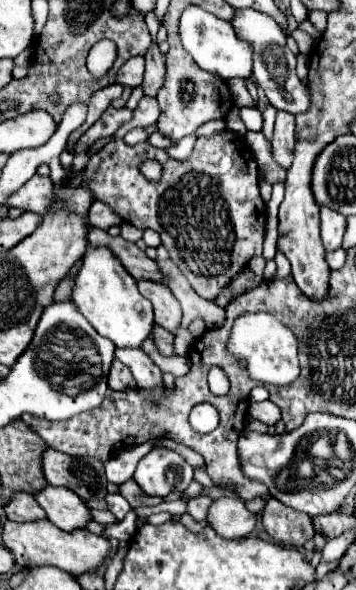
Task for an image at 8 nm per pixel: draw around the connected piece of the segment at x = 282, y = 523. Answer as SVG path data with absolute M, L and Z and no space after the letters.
M275 498L267 500L261 522L271 538L291 546L303 546L307 540L315 536L315 526L311 516L305 512L297 512L277 502Z

